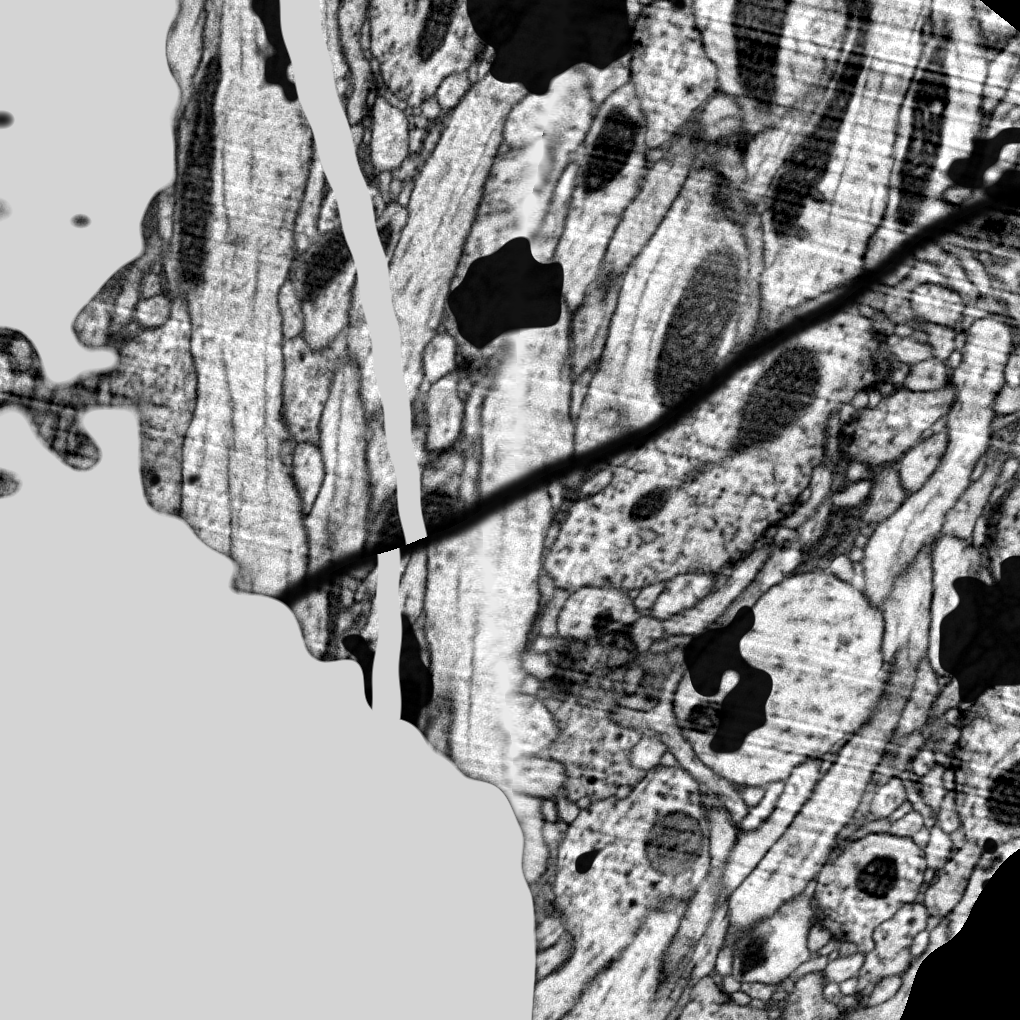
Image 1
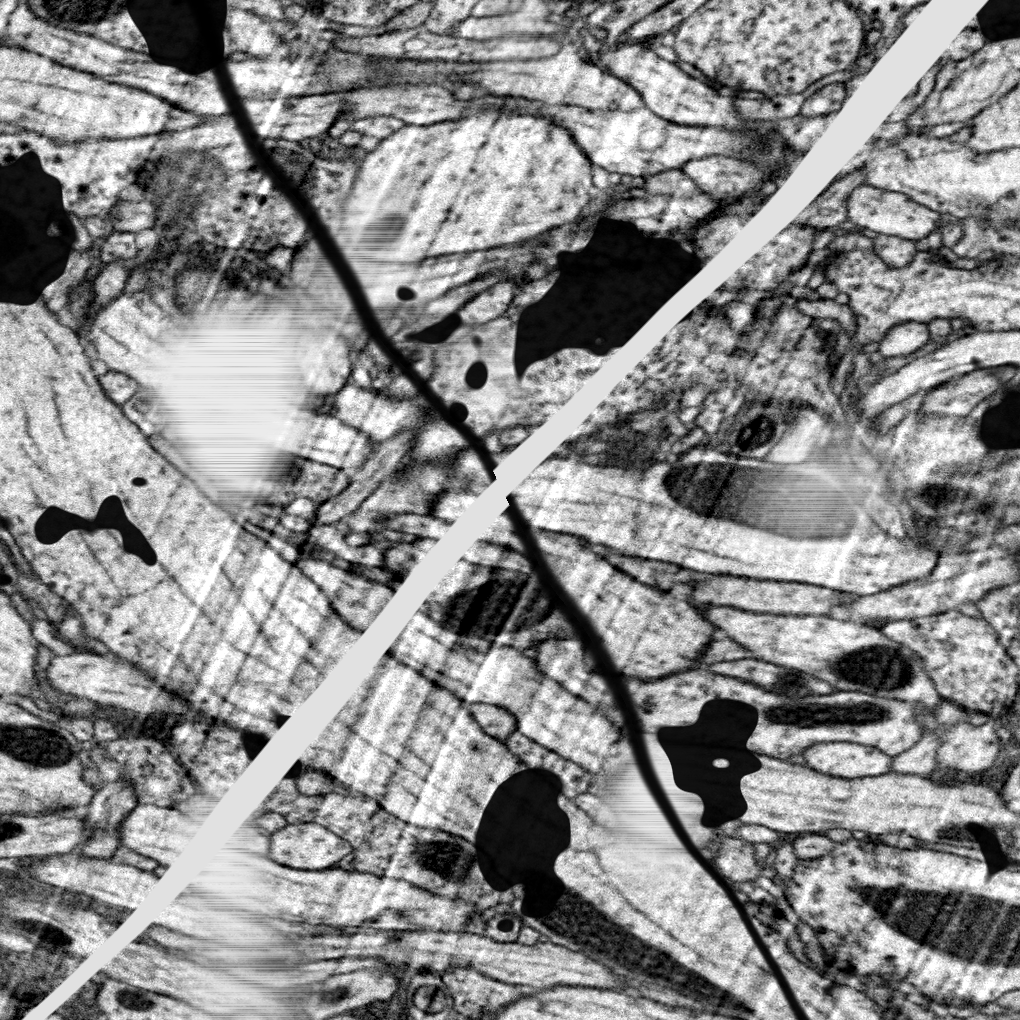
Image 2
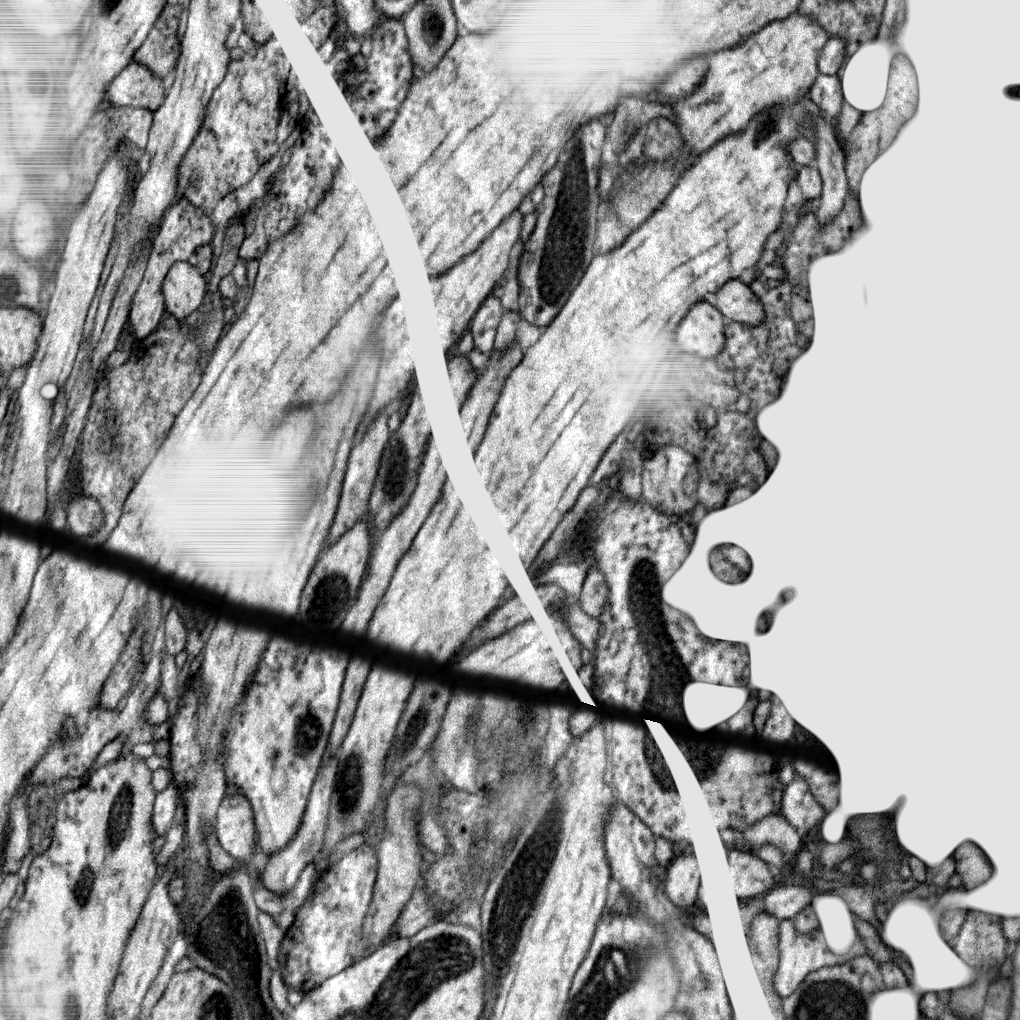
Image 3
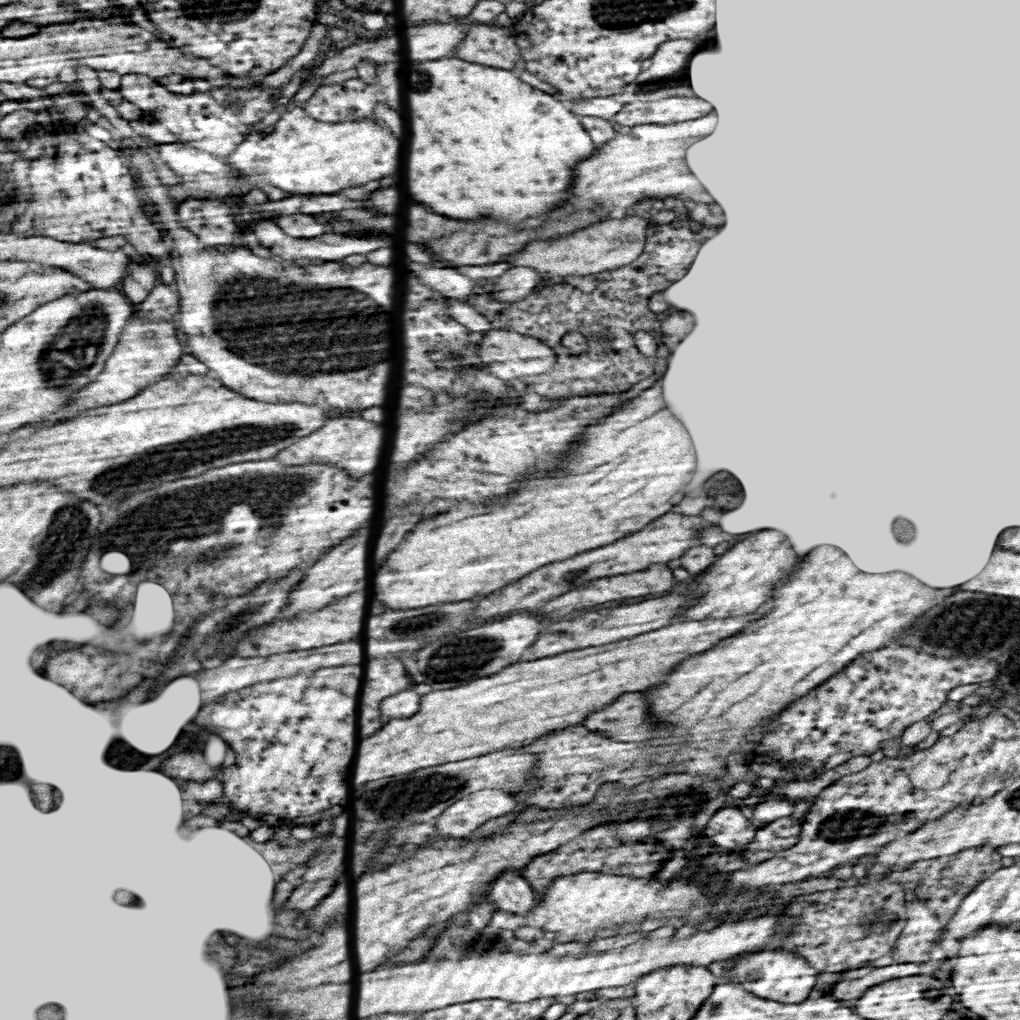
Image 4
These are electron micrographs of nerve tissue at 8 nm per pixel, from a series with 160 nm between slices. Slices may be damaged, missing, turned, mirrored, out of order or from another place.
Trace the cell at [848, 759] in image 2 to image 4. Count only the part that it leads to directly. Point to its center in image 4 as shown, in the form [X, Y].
[197, 766]

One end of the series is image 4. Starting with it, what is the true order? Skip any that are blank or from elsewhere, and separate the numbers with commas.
4, 3, 1, 2

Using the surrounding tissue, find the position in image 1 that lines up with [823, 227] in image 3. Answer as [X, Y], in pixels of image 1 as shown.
[588, 893]

